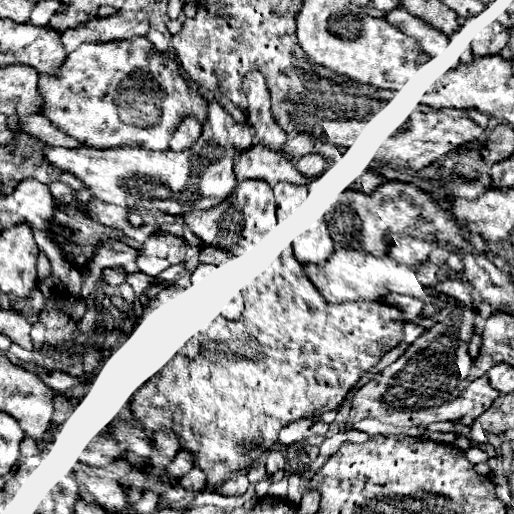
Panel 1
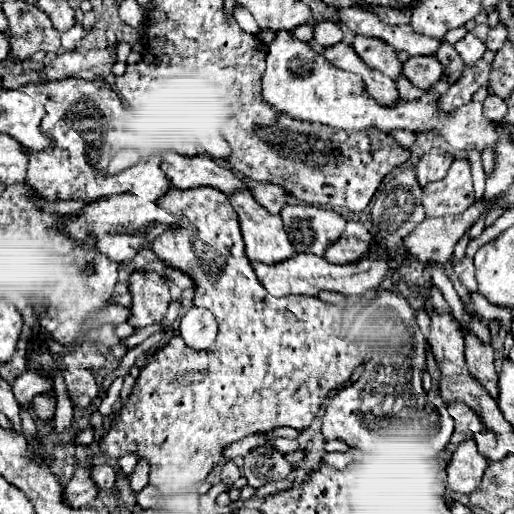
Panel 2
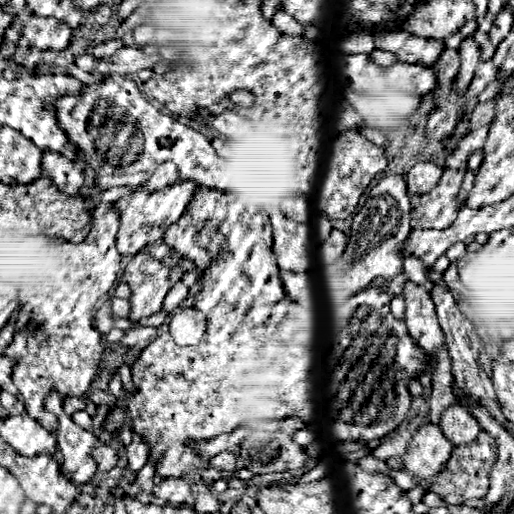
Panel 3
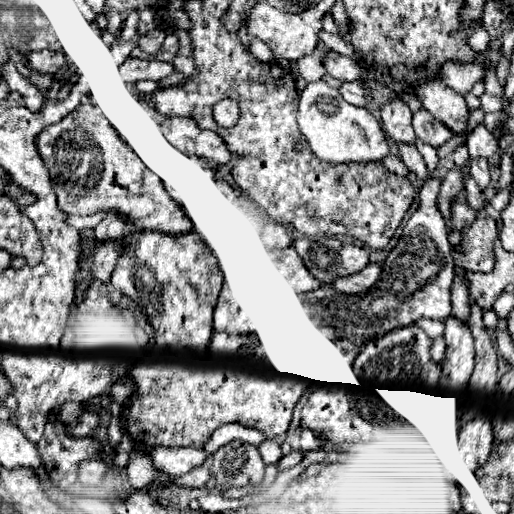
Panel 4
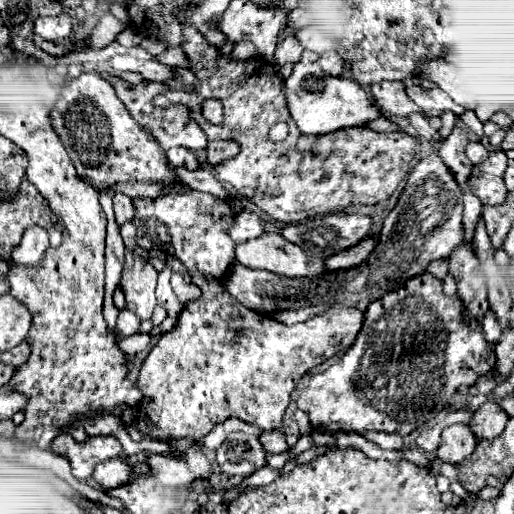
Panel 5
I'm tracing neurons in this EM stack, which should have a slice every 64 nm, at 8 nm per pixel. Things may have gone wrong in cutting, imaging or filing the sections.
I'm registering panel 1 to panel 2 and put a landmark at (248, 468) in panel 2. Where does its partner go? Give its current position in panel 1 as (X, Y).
(288, 453)

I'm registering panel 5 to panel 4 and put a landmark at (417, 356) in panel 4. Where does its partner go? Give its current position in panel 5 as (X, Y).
(427, 303)

